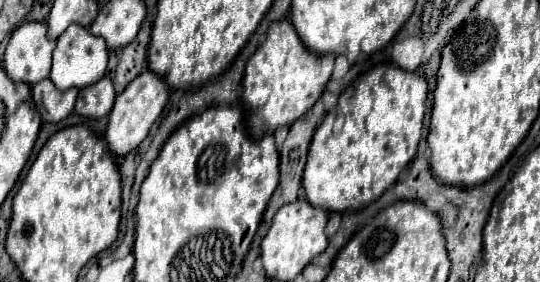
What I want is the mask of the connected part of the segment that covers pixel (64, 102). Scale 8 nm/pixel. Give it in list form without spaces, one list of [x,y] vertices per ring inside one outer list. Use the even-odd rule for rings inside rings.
[[[46,78],[32,86],[32,96],[36,102],[36,110],[40,110],[44,122],[60,122],[74,110],[78,90],[70,88],[66,92],[60,92],[52,84],[52,80]]]

